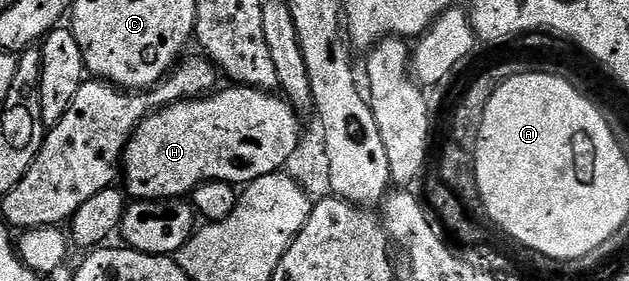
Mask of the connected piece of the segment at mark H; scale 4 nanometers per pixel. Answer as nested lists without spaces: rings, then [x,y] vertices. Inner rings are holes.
[[[237,84],[227,87],[201,98],[187,98],[185,102],[163,106],[139,124],[126,145],[120,167],[124,182],[126,178],[125,193],[131,199],[190,196],[205,182],[249,184],[260,176],[279,173],[285,167],[304,135],[297,112],[284,99],[277,98],[277,93]]]

